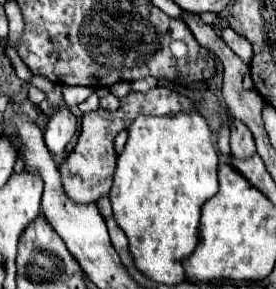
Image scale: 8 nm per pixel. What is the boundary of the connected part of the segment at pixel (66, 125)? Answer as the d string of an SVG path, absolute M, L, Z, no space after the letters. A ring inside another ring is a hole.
M60 106L54 110L54 114L48 120L44 142L52 154L62 154L68 146L68 142L76 134L76 116L70 112L68 106Z

